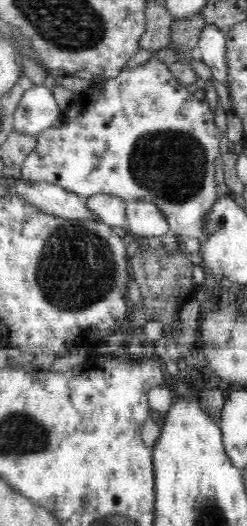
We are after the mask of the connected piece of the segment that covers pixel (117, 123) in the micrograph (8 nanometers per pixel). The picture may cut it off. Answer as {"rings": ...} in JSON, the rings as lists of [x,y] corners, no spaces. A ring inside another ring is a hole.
{"rings":[[[150,58],[143,65],[126,69],[117,75],[117,77],[103,80],[97,85],[91,85],[84,92],[75,94],[72,103],[63,113],[64,122],[61,127],[48,127],[36,134],[37,143],[35,147],[27,154],[25,162],[21,167],[20,178],[27,182],[49,182],[59,185],[59,187],[71,191],[77,195],[89,198],[98,195],[99,192],[107,195],[121,197],[125,202],[130,200],[147,200],[153,201],[157,208],[161,209],[163,215],[170,226],[170,232],[174,235],[197,238],[201,243],[205,243],[204,217],[212,210],[213,205],[217,202],[217,185],[215,185],[215,159],[220,159],[221,151],[219,142],[224,134],[215,126],[214,116],[211,112],[209,103],[201,94],[195,95],[189,92],[187,86],[179,83],[176,77],[170,72],[167,64]]]}

